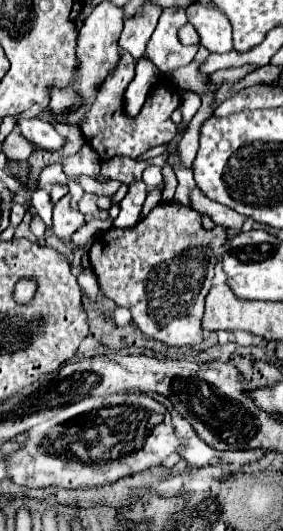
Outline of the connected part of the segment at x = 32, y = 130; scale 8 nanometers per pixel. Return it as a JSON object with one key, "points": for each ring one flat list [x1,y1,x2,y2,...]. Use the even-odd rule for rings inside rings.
{"points":[[17,119,17,127,21,131,21,135,45,149,61,149,63,147,63,137,57,133,57,129,41,119]]}

